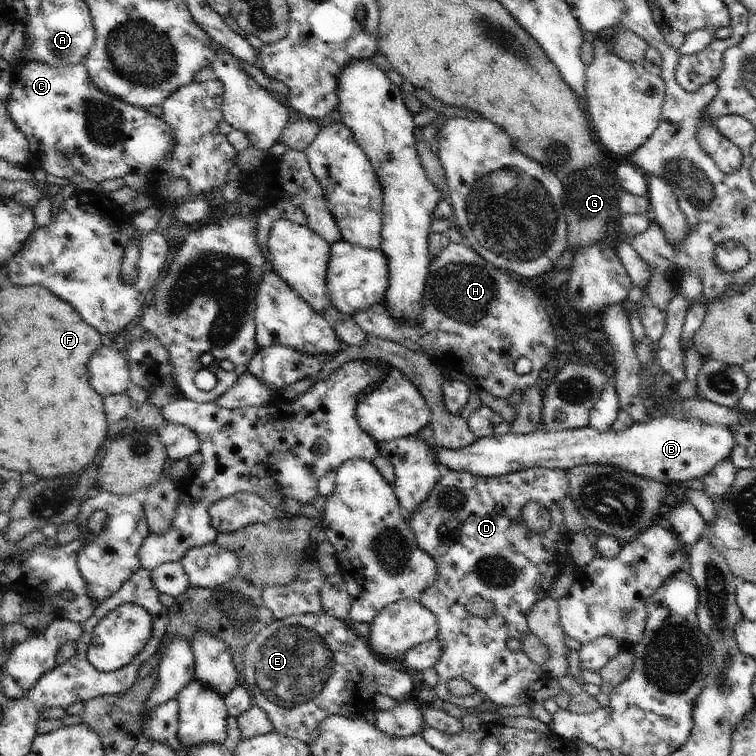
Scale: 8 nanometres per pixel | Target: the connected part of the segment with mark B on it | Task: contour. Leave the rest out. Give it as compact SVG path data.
M654 415L646 424L632 425L625 431L614 433L598 432L590 426L581 429L564 429L561 431L536 430L527 435L506 433L491 437L476 439L472 444L461 449L450 450L444 447L434 447L435 459L441 470L468 471L484 478L501 477L510 473L523 471L532 467L546 467L549 469L570 470L580 465L612 465L617 469L631 472L641 477L655 480L668 485L669 483L682 483L683 481L701 479L711 471L722 459L729 459L734 446L734 435L728 427L694 423L676 419L670 415L662 418Z

